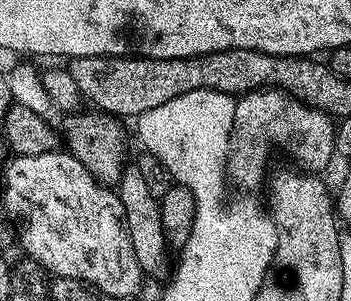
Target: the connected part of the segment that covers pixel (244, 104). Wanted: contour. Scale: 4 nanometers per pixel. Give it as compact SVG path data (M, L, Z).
M266 87L256 89L253 93L246 93L237 97L235 107L235 119L231 123L231 135L229 136L229 150L225 160L225 172L228 180L233 181L241 188L241 191L253 191L257 184L264 182L267 177L265 173L265 160L269 157L269 148L278 145L281 149L289 152L289 157L298 170L320 174L320 169L325 169L329 165L329 160L334 160L333 138L335 130L334 118L324 113L321 109L313 109L310 105L304 105L301 101L284 93L276 87Z

